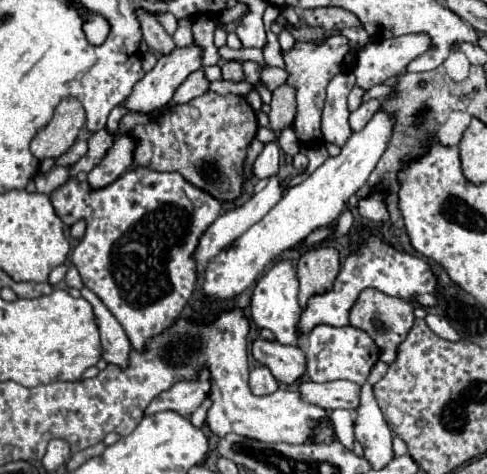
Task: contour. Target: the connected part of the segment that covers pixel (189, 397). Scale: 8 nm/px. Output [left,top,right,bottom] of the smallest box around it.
[145,366,211,416]

